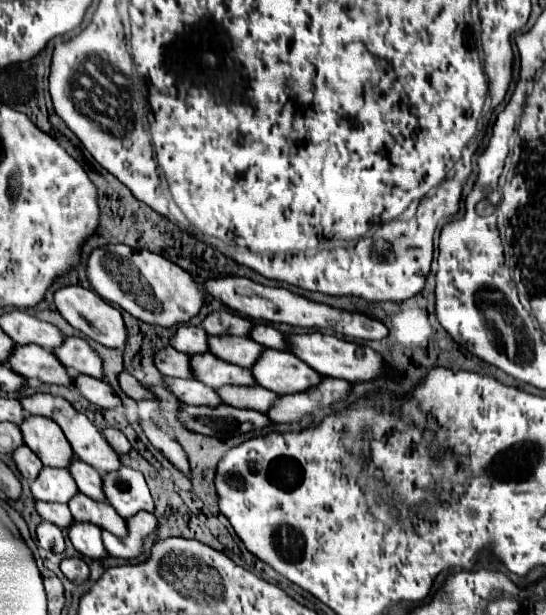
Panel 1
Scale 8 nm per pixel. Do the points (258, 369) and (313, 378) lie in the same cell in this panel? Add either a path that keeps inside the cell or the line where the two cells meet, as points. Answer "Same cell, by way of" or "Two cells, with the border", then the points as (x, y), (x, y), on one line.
Same cell, by way of (305, 371)

